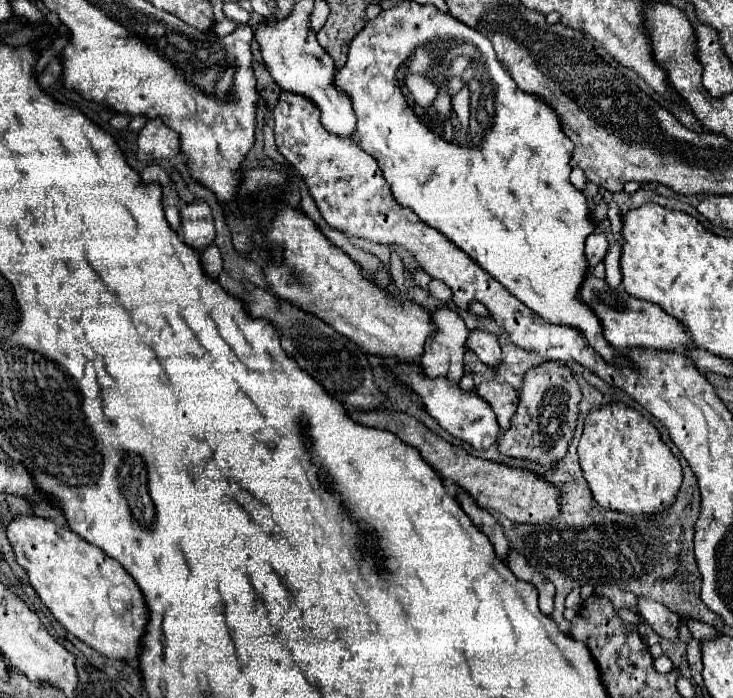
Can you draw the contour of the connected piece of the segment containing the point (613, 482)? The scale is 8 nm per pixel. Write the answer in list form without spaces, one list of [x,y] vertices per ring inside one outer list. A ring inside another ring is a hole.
[[[613,402],[587,416],[577,454],[593,500],[601,508],[629,516],[655,516],[677,498],[683,480],[679,460],[661,442],[659,430],[625,404]]]

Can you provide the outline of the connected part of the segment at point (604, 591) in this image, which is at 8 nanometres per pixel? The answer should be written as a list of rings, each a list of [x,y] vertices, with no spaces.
[[[599,585],[595,587],[594,593],[600,596],[607,596],[611,600],[611,604],[619,610],[619,608],[627,608],[627,610],[633,610],[639,614],[639,608],[637,608],[637,596],[617,588],[617,586],[611,585]]]

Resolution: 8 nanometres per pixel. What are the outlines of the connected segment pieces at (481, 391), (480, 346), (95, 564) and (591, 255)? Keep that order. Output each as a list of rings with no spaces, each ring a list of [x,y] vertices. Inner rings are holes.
[[[485,380],[477,386],[477,394],[489,402],[489,406],[493,408],[499,420],[499,426],[507,430],[511,424],[511,416],[515,414],[519,404],[519,392],[509,384],[501,384],[497,380],[491,380],[491,382]]]
[[[473,330],[469,334],[469,340],[467,340],[467,346],[479,356],[479,360],[489,366],[489,368],[497,368],[503,358],[501,358],[501,346],[497,342],[497,336],[485,332],[485,330]]]
[[[17,516],[7,526],[7,538],[15,550],[17,562],[27,570],[31,586],[51,610],[57,622],[75,638],[113,660],[137,660],[141,654],[141,640],[145,636],[149,610],[137,582],[125,572],[125,568],[111,560],[101,548],[89,544],[69,528],[61,528],[51,520],[39,516]]]
[[[591,234],[587,238],[587,246],[585,246],[585,254],[587,254],[587,260],[589,260],[589,266],[595,268],[607,254],[607,248],[609,248],[609,242],[605,238],[605,234]]]

